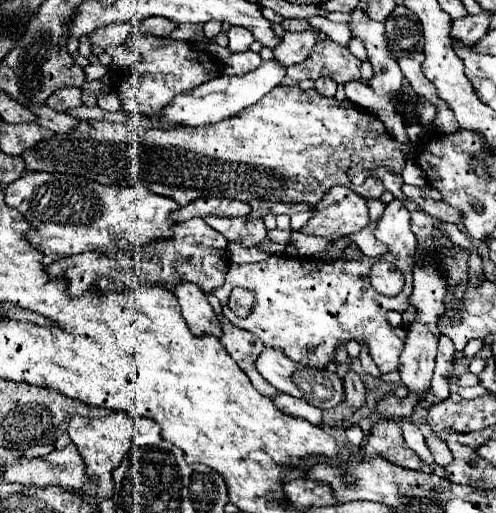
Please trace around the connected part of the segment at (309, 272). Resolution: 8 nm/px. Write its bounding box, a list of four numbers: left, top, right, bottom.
[215,199,415,373]

